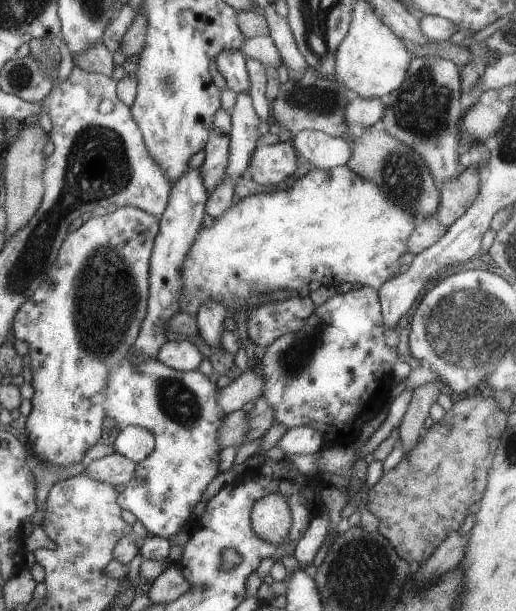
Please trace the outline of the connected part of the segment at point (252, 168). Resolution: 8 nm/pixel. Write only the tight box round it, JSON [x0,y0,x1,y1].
[247,141,299,185]

